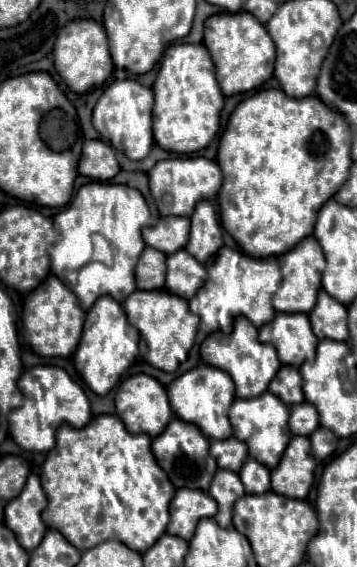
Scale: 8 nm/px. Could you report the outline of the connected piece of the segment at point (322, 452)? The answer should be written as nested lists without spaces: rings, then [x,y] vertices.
[[[319,427],[315,429],[315,433],[311,433],[311,451],[313,451],[313,457],[317,461],[323,461],[327,459],[335,447],[337,447],[337,437],[327,429],[327,427]]]

